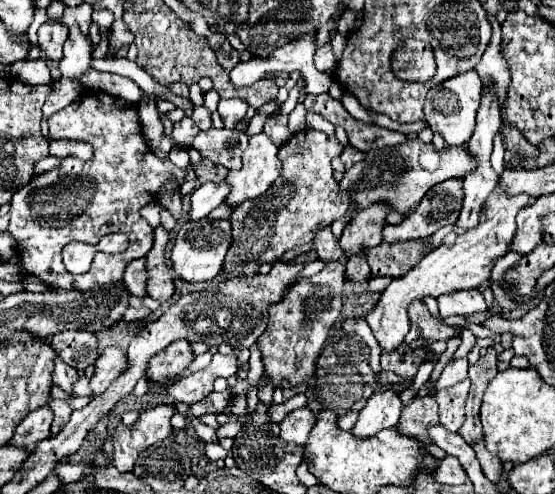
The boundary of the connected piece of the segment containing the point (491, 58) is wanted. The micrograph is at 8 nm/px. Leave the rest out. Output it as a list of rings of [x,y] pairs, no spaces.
[[[488,17],[492,21],[492,41],[484,53],[484,57],[480,59],[480,65],[476,67],[478,75],[482,77],[482,81],[492,81],[496,95],[500,97],[500,103],[504,101],[504,93],[508,89],[508,81],[510,81],[510,73],[508,73],[508,63],[506,59],[500,55],[500,45],[502,45],[502,29],[496,21],[496,17]]]

